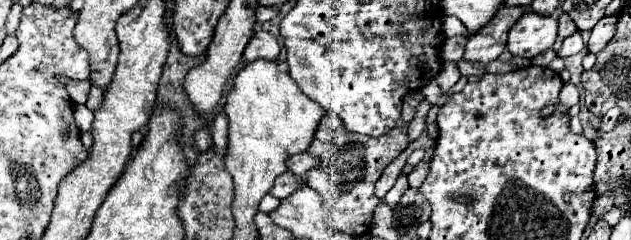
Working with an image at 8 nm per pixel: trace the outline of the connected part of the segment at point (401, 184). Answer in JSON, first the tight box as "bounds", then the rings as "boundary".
{"bounds":[386,176,408,208],"boundary":[[[400,176],[398,180],[396,180],[396,184],[388,190],[388,194],[386,194],[386,204],[390,206],[390,208],[394,208],[396,204],[398,204],[398,200],[400,200],[400,196],[404,194],[408,190],[408,180],[406,180],[406,176]]]}

